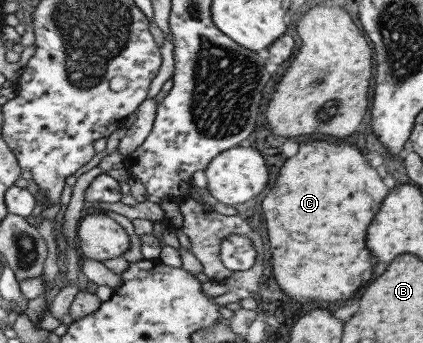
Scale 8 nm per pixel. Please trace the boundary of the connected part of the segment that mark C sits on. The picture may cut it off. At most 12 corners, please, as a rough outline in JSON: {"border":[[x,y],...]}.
{"border":[[303,143],[261,203],[293,301],[370,281],[389,190],[353,145]]}

